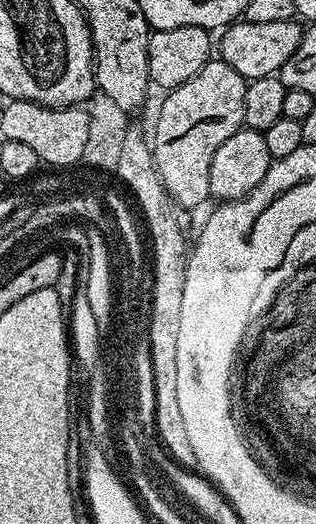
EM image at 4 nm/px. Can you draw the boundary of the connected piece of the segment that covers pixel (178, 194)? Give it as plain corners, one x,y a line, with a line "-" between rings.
210,60
186,84
167,91
163,95
164,103
160,106
160,115
156,118
156,131
151,131
150,145
152,155
156,158
156,170
160,173
160,182
172,197
177,207
192,210
210,198
210,163
214,160
214,152
234,136
244,126
242,104
246,104
246,88
248,82
241,74
234,72
230,64
219,60

